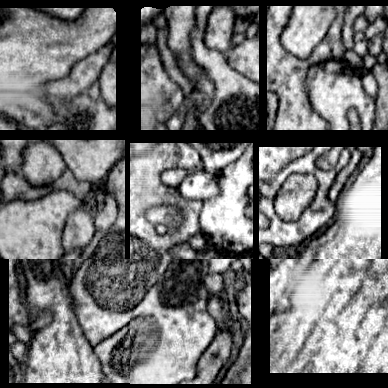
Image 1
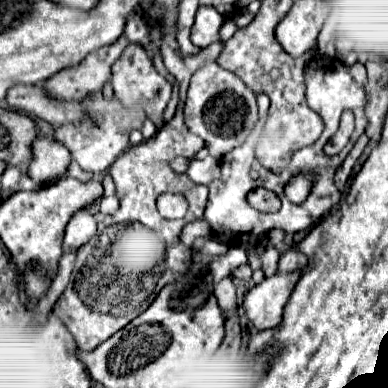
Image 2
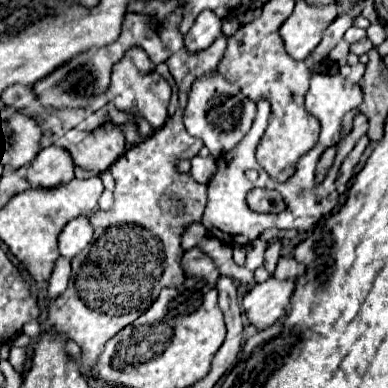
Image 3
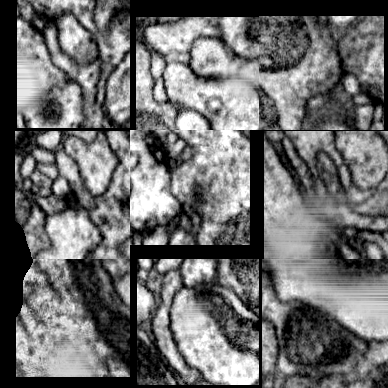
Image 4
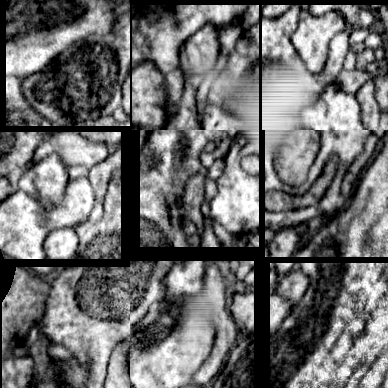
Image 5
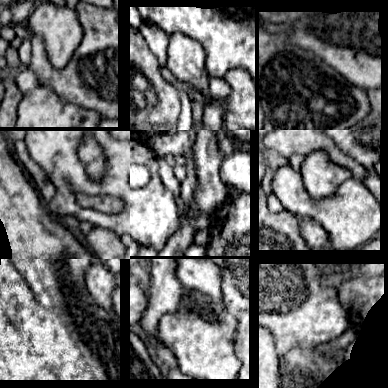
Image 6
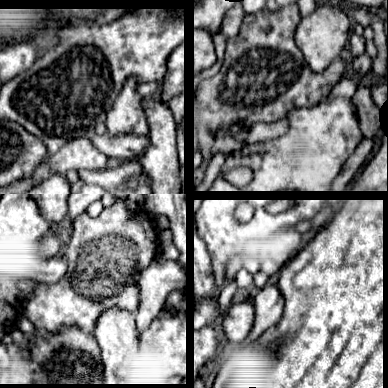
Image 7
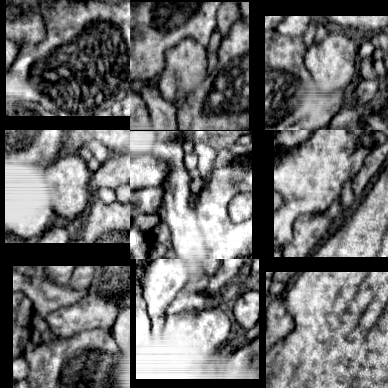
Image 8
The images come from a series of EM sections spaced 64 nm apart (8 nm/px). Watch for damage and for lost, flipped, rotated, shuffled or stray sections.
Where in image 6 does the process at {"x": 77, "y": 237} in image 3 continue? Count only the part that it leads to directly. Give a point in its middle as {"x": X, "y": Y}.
{"x": 313, "y": 233}

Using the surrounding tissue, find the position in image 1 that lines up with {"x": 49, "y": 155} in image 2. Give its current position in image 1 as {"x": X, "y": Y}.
{"x": 45, "y": 165}

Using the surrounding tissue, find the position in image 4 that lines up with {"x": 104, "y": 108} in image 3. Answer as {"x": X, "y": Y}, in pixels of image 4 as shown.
{"x": 286, "y": 366}

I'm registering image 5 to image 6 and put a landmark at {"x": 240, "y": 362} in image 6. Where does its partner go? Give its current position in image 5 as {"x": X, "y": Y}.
{"x": 132, "y": 374}

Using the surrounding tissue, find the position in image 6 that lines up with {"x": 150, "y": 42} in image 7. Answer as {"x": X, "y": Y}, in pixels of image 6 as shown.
{"x": 222, "y": 41}

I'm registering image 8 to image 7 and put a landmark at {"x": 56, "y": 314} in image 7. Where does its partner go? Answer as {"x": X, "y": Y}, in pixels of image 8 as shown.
{"x": 77, "y": 325}

